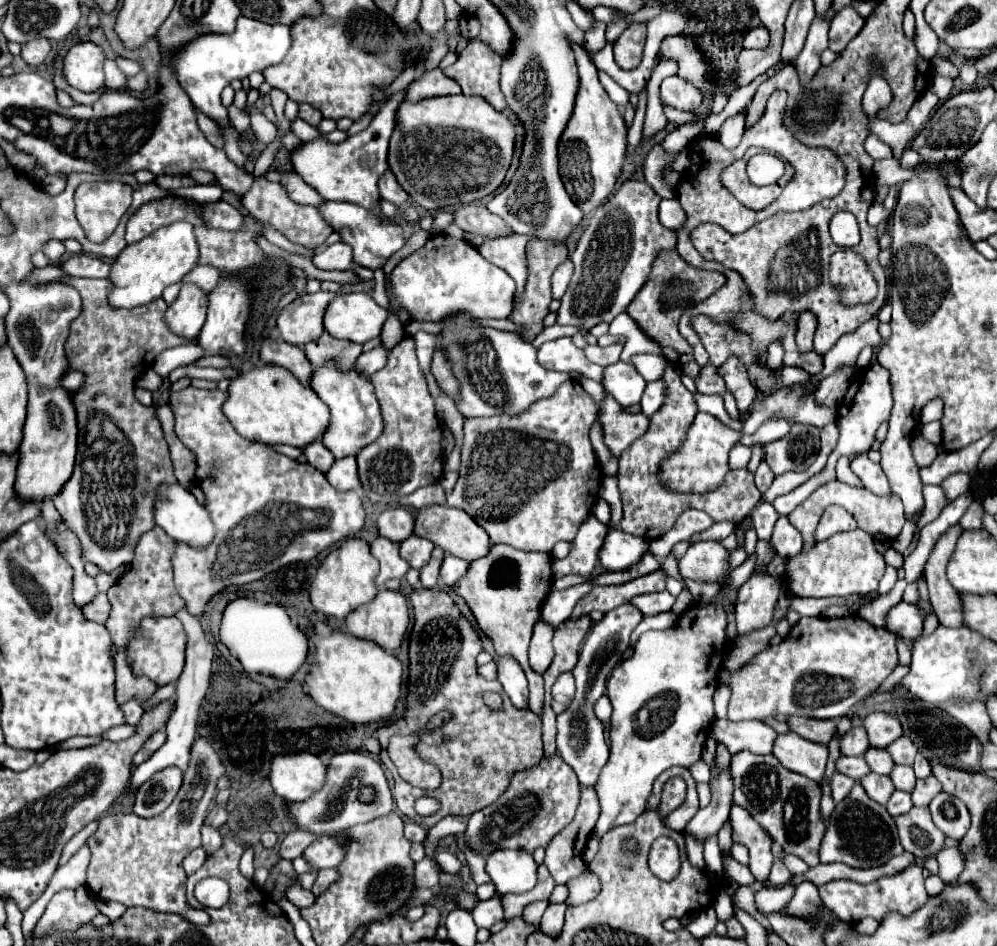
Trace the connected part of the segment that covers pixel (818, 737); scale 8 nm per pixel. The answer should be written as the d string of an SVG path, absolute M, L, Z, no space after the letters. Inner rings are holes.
M791 716L789 726L799 736L823 746L829 746L831 738L837 734L837 724L833 720L811 720L803 716Z

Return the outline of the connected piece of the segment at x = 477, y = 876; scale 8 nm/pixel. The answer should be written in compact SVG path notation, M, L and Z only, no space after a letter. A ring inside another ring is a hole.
M461 834L457 836L457 844L459 844L459 848L465 852L465 856L467 856L467 862L469 862L471 876L473 876L475 884L485 884L485 882L489 882L489 876L487 876L487 872L485 872L485 858L483 858L481 854L471 852L467 846L463 846L463 836L461 836Z

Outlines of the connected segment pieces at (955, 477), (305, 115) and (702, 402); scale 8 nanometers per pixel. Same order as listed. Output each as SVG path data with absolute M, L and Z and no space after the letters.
M951 474L947 480L943 480L941 486L945 488L949 502L953 502L957 496L961 496L969 490L969 482L971 482L969 474Z
M299 104L299 118L303 118L303 120L305 120L307 124L311 124L311 126L317 126L317 124L323 120L321 112L315 110L315 108L309 106L309 104Z
M697 393L694 395L697 402L698 411L708 412L720 419L726 426L735 430L742 431L742 421L730 418L724 407L723 398L719 395L705 395Z

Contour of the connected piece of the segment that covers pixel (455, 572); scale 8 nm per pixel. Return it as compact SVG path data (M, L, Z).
M447 554L443 560L439 576L441 576L441 582L451 588L453 584L457 584L467 574L467 570L469 570L469 564L465 560L459 560L459 558Z

